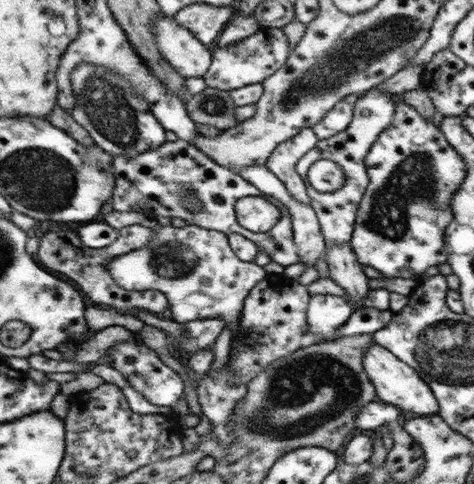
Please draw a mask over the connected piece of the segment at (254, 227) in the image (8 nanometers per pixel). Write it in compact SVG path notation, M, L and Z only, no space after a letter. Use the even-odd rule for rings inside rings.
M245 196L235 204L235 215L240 226L252 232L266 232L280 220L280 210L261 196Z

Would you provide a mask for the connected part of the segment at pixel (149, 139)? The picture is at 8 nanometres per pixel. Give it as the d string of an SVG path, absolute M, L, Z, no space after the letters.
M81 62L71 74L77 102L70 114L88 131L96 145L113 157L136 158L137 154L154 150L166 142L165 129L151 113L149 104L119 72L111 74L106 68Z

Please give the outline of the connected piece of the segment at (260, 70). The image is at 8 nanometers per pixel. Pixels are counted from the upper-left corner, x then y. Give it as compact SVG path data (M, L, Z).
M262 27L248 38L228 46L212 45L212 67L203 79L208 87L221 91L233 91L251 84L263 83L267 76L274 74L288 58L289 38L281 28Z

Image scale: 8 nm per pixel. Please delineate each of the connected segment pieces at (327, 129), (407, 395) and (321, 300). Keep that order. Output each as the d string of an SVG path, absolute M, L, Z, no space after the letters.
M359 93L345 96L334 105L332 110L329 110L326 116L322 117L322 120L318 121L318 124L312 127L312 131L319 140L331 138L346 130L352 120L354 105L359 96Z
M375 343L372 344L364 355L364 369L366 369L366 375L370 377L371 383L376 388L377 400L400 408L409 418L438 415L438 402L430 390L430 385L418 376L418 372L415 372L414 368L398 360L386 348Z
M311 295L307 308L307 330L313 334L316 344L326 342L330 336L334 336L334 331L342 328L353 311L352 306L341 296Z

